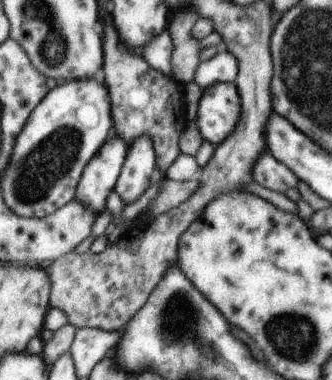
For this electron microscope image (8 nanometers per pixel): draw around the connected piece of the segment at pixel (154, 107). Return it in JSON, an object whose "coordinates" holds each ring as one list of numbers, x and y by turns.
{"coordinates":[[103,18,103,36,105,36,105,86,109,88,112,97,112,119,115,137,124,140,126,145,131,144,139,135,150,136,154,152,154,163,162,174,172,164,173,159,180,153,177,140,185,123,177,107,180,95,180,86,172,78,151,68,141,54,131,47,119,42,115,28]]}

